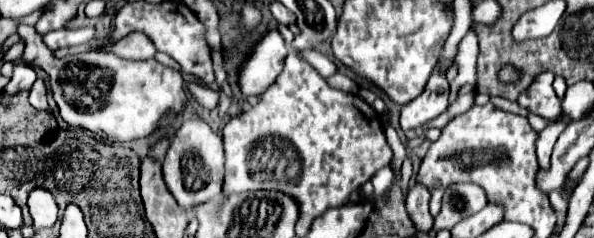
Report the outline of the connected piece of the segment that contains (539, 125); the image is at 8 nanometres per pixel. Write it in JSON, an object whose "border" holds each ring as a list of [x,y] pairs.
{"border":[[[530,113],[527,116],[527,119],[529,121],[529,124],[531,125],[531,127],[533,127],[537,132],[542,131],[545,127],[547,127],[548,125],[560,120],[563,117],[563,114],[561,113],[558,117],[556,117],[555,119],[552,119],[551,121],[545,118],[542,118],[539,115]]]}

